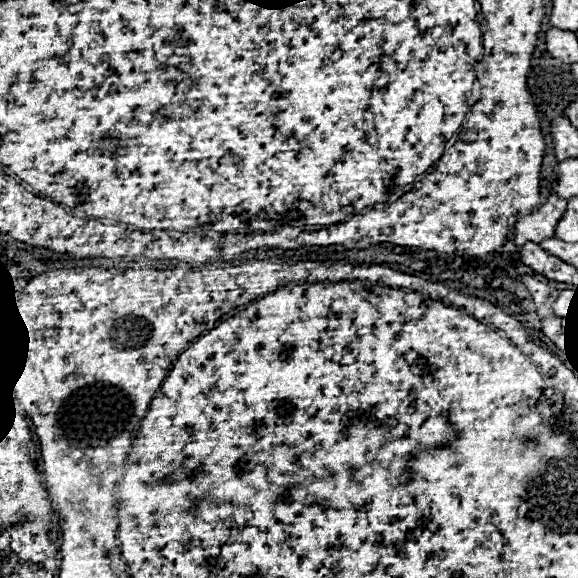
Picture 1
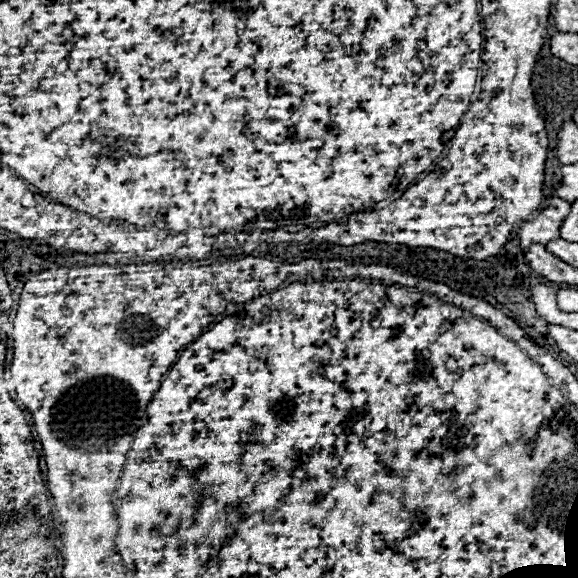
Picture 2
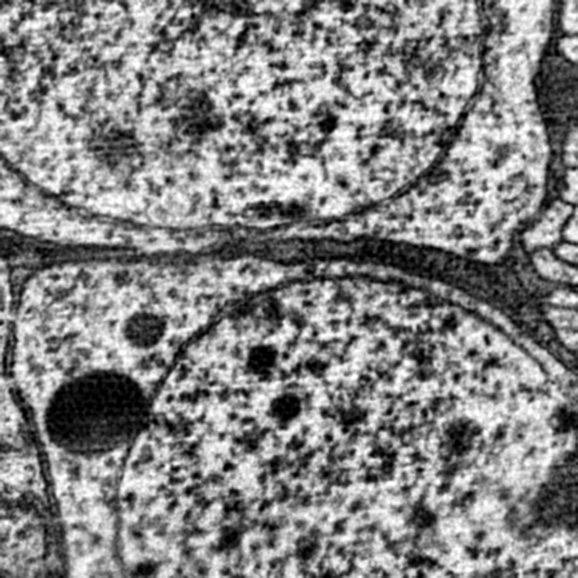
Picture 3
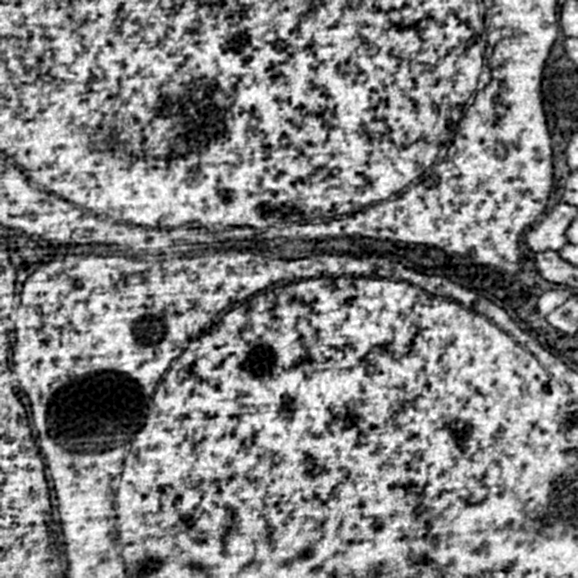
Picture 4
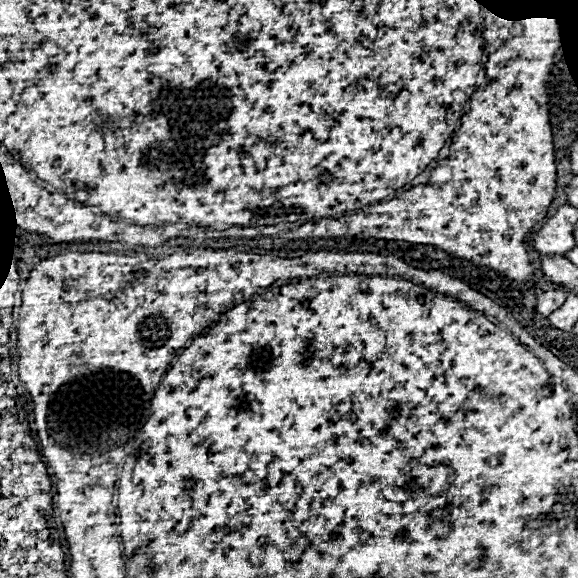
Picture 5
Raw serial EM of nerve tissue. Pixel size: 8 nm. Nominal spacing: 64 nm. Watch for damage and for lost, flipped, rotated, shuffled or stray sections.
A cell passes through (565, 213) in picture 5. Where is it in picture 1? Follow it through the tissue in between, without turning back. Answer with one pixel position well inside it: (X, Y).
(534, 228)

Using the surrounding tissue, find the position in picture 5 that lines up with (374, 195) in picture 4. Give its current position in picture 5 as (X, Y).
(374, 195)

